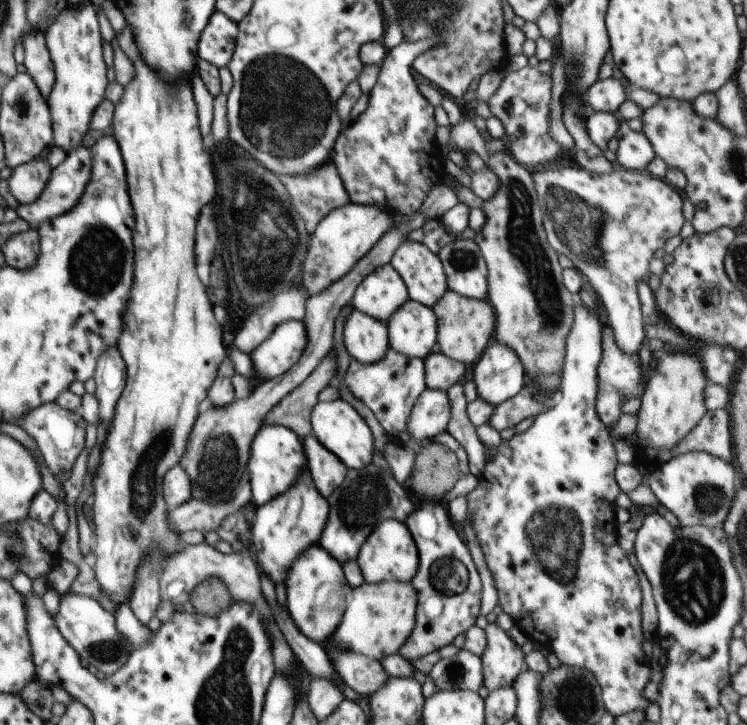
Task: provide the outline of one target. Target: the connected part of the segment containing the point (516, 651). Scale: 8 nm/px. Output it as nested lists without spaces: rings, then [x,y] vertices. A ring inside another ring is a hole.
[[[496,623],[488,624],[485,633],[487,645],[481,656],[483,685],[489,692],[512,687],[516,677],[522,671],[528,670],[521,646]]]

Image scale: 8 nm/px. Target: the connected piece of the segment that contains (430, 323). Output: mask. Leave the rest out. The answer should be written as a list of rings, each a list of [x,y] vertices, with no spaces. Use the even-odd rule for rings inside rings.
[[[412,299],[406,301],[386,323],[389,348],[408,358],[424,360],[437,349],[437,320],[432,308]]]

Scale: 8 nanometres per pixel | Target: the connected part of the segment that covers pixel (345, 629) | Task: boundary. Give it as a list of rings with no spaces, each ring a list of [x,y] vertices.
[[[364,583],[350,590],[346,602],[346,614],[331,638],[340,651],[350,650],[382,662],[400,650],[415,627],[417,594],[410,583]]]

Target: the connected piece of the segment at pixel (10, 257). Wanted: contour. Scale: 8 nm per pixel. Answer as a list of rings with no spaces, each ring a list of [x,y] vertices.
[[[35,228],[18,234],[11,241],[11,245],[3,250],[8,266],[25,271],[32,269],[39,260],[41,254],[41,244],[39,242],[39,232]]]

